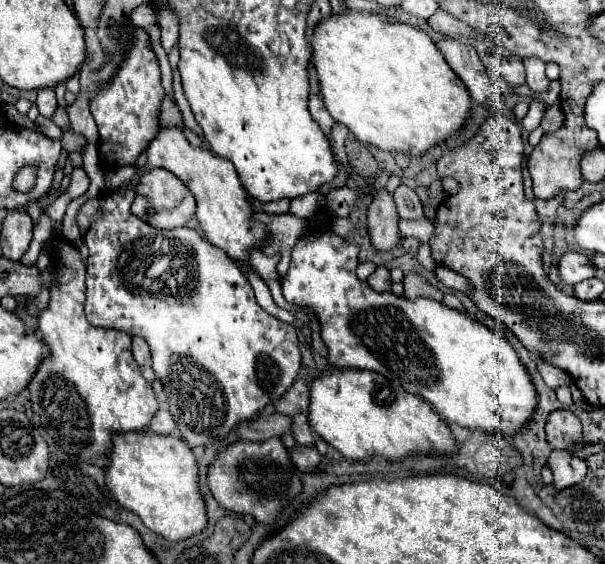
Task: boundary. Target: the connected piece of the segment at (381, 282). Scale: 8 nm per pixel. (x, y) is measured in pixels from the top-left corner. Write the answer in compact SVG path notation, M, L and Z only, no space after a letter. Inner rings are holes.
M378 267L378 269L368 277L366 283L368 283L372 289L376 289L378 293L390 291L390 285L392 285L392 281L390 281L390 271L388 271L386 267Z

